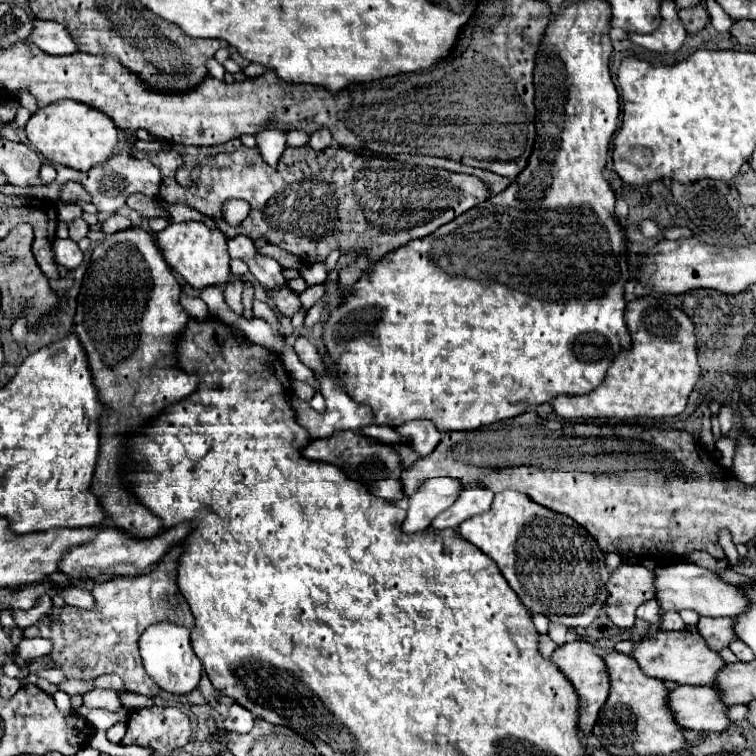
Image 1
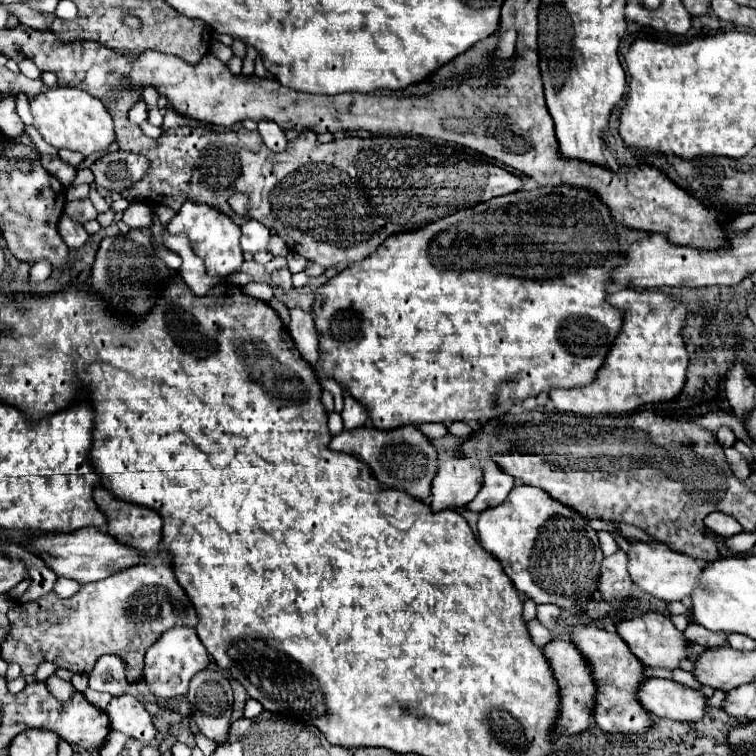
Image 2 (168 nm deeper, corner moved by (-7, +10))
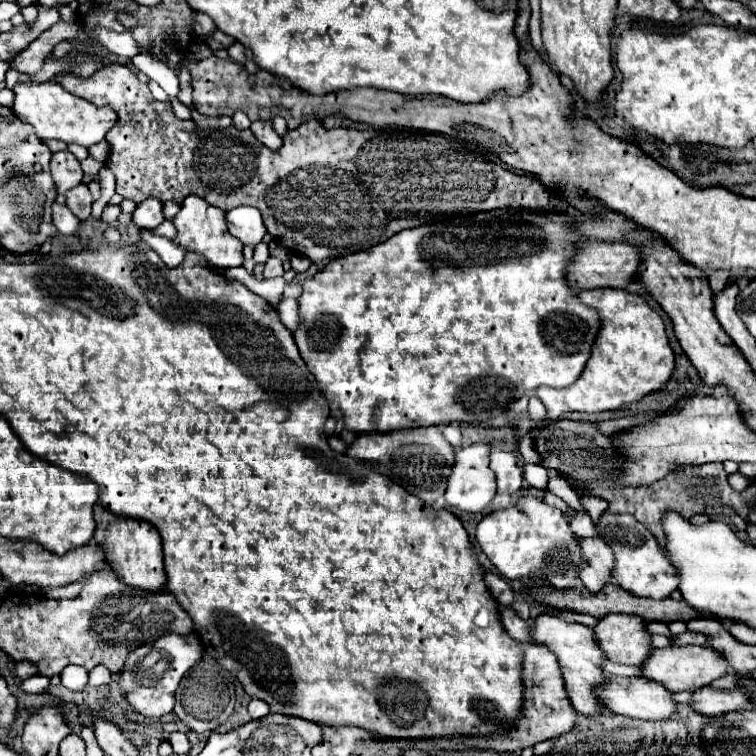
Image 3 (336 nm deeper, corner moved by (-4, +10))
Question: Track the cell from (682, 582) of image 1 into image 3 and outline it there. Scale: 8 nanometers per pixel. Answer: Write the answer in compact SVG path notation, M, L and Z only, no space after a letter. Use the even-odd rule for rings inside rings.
M602 515L598 519L602 527L602 537L612 545L616 553L614 565L614 579L616 583L636 597L650 597L650 599L666 599L672 591L680 585L678 569L670 563L666 553L658 547L652 533L648 533L636 519L624 515Z

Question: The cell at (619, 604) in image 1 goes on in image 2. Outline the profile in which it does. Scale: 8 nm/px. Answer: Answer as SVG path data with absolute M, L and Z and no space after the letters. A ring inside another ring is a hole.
M621 549L615 555L603 557L597 591L609 603L623 603L631 591L631 577L627 573L627 553Z

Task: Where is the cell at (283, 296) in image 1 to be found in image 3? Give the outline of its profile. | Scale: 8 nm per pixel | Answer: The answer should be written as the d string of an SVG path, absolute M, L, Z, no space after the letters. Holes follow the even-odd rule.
M268 259L266 261L266 269L264 269L264 277L280 277L284 273L282 269L282 261L280 259Z

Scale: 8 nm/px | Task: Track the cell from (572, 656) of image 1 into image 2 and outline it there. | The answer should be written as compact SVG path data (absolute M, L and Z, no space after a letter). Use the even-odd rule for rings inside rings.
M549 641L543 647L543 655L549 661L549 667L553 671L553 677L559 685L559 717L551 729L551 735L575 735L583 729L591 727L591 709L595 703L595 681L591 677L591 671L577 651L577 647L569 641Z

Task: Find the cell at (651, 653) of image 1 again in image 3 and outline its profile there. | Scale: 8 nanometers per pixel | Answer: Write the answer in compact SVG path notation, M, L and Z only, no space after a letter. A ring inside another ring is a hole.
M606 615L600 619L594 633L600 647L614 663L644 665L654 651L648 623L638 615Z

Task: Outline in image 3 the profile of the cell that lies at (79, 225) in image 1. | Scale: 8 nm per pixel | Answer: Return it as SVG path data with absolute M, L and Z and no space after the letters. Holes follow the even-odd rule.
M80 183L78 187L70 189L66 193L66 205L68 209L78 217L78 219L88 219L90 217L90 205L92 205L92 195L88 191L88 187L84 183Z

